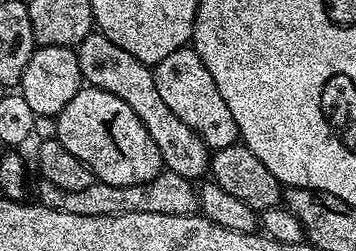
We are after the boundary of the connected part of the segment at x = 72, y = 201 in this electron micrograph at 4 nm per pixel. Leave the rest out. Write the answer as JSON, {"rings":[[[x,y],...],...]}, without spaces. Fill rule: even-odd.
{"rings":[[[164,169],[158,177],[142,185],[106,185],[94,181],[86,189],[58,189],[53,183],[41,182],[39,202],[62,213],[78,213],[82,217],[106,217],[126,213],[162,213],[163,215],[194,215],[198,211],[198,191],[193,180],[178,177],[178,173]]]}

